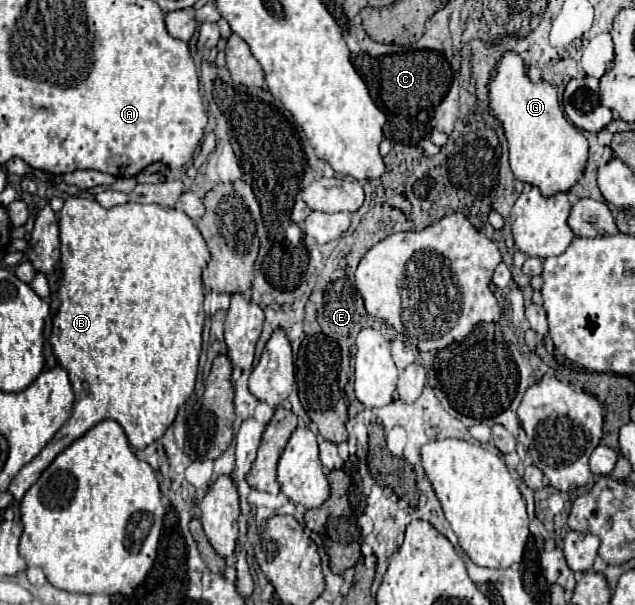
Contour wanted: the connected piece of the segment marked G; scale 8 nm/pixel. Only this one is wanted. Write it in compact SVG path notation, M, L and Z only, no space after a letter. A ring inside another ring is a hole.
M505 53L497 75L489 83L491 111L503 121L509 143L509 163L513 175L537 187L541 195L567 193L577 183L587 165L587 139L567 121L551 83L531 83L525 65L517 53Z

